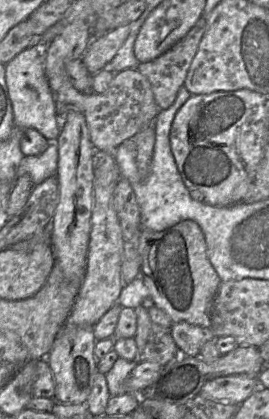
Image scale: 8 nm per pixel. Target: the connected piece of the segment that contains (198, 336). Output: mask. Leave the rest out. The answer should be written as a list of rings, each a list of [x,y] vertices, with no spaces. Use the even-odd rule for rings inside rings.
[[[186,321],[172,323],[170,330],[181,354],[188,356],[199,356],[202,346],[216,338],[209,327],[193,325]]]

